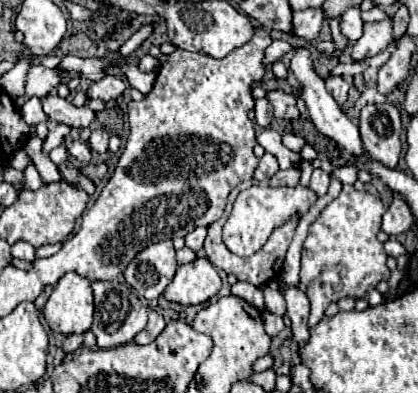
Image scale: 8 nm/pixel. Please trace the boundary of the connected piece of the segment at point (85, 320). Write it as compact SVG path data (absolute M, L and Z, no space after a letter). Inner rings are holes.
M77 273L63 275L43 307L43 317L55 333L85 333L93 323L91 283Z

